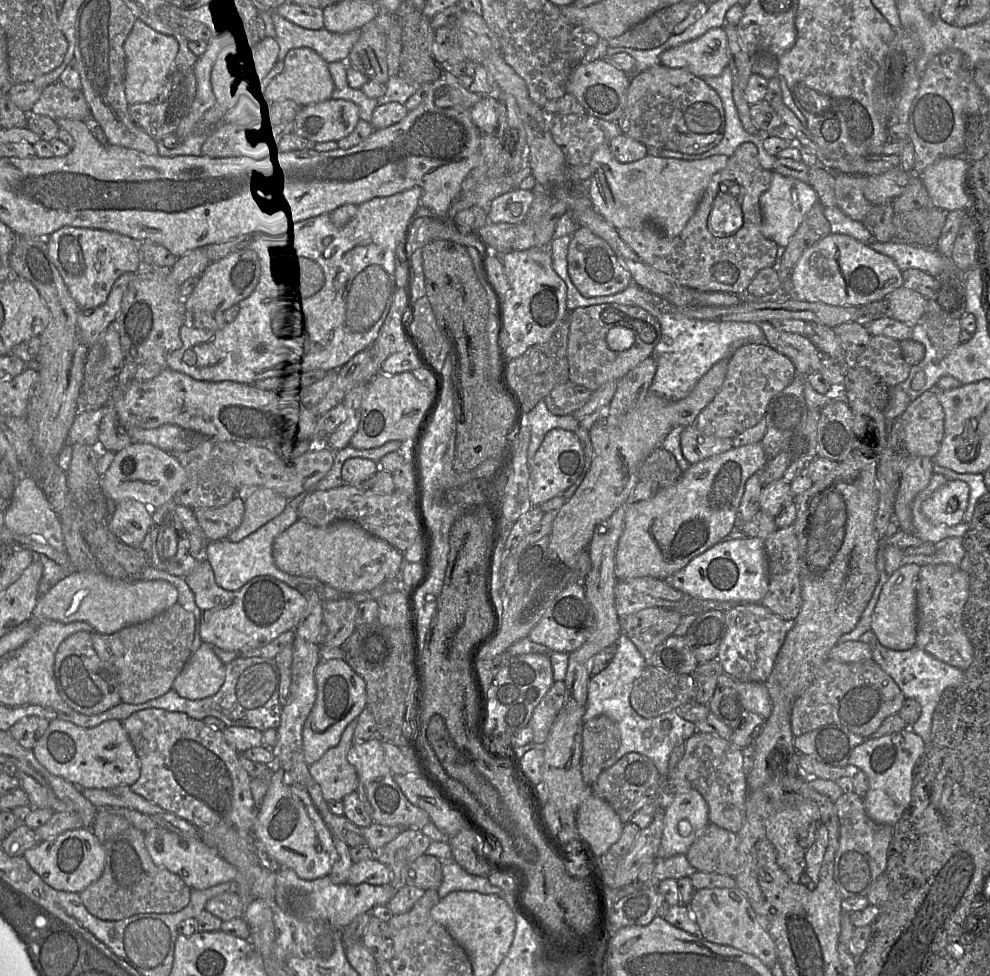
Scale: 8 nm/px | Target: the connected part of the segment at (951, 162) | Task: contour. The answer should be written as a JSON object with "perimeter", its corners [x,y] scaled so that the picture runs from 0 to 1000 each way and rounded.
{"perimeter":[[[966,160],[945,165],[928,179],[944,212],[978,216],[980,204],[974,194],[977,173],[975,161]]]}

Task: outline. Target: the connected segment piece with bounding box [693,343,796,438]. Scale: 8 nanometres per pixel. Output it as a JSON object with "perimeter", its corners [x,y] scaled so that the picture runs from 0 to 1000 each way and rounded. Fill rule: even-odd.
{"perimeter":[[[775,351],[749,353],[736,366],[729,397],[709,419],[700,435],[712,446],[741,449],[773,428],[779,409],[796,395],[803,384],[801,371]]]}

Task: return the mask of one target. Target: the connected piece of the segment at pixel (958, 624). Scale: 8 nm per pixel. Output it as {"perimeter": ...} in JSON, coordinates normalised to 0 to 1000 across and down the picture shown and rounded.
{"perimeter":[[[938,578],[930,580],[925,599],[925,663],[945,675],[975,688],[984,673],[983,662],[972,639],[972,629],[980,606],[980,589],[961,578]]]}

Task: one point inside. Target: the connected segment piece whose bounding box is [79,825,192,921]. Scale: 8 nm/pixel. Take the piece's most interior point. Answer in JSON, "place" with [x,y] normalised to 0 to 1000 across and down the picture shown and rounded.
{"place":[132,906]}

